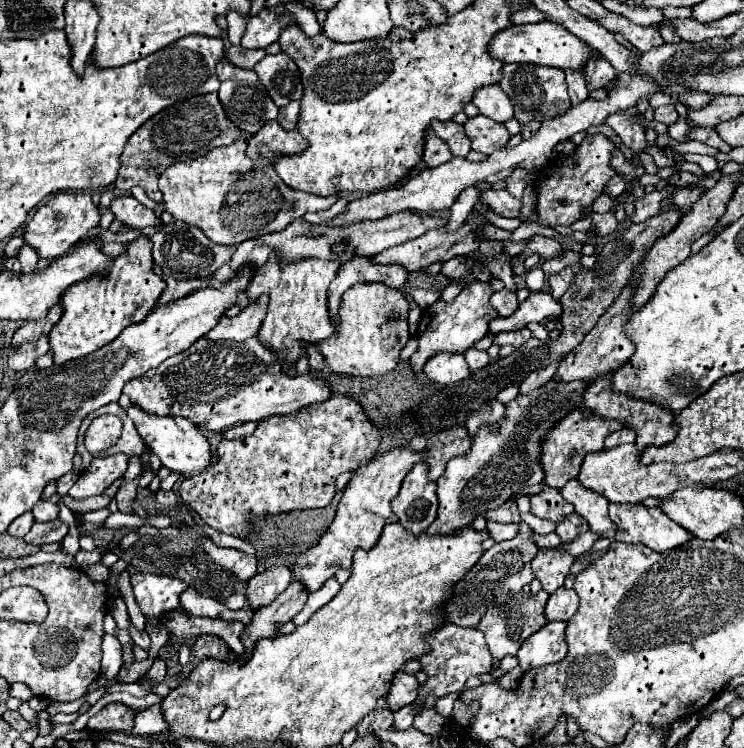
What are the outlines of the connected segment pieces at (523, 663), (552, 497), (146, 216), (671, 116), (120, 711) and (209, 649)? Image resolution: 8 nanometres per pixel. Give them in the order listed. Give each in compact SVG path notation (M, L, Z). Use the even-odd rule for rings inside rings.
M547 622L545 628L541 628L527 642L523 642L517 658L523 672L527 672L529 668L559 662L565 658L565 654L565 622Z
M545 486L543 492L539 492L537 496L531 498L531 512L539 518L559 524L563 518L574 512L574 506L567 500L563 500L563 496L557 488Z
M117 196L111 202L111 212L115 214L117 220L121 220L123 224L141 230L145 226L159 226L161 220L153 214L153 210L145 208L139 200L135 200L133 196Z
M669 104L669 106L659 106L659 108L655 108L655 120L671 126L671 124L675 124L675 122L679 120L679 114L677 114L677 110L675 110L673 104Z
M107 704L101 712L97 712L87 722L87 728L97 730L97 732L101 732L101 730L107 730L107 732L131 730L133 728L133 718L135 718L133 708L129 708L125 704Z
M201 634L195 644L191 646L191 654L197 660L203 658L217 658L217 660L229 660L231 658L231 650L229 646L223 642L223 638L215 636L215 634Z

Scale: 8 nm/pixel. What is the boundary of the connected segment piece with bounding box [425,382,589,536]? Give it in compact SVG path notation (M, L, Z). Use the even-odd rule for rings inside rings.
M547 382L531 394L517 396L507 404L507 416L501 420L497 434L487 432L483 426L473 438L467 456L457 456L447 462L443 476L437 480L439 512L435 522L425 530L429 536L455 534L473 524L477 516L499 508L509 496L521 492L525 486L543 482L543 468L539 464L539 446L549 428L555 426L565 414L583 406L583 392L589 384L583 382Z

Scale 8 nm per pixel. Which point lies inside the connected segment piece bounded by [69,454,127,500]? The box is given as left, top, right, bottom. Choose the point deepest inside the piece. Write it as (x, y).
(102, 473)

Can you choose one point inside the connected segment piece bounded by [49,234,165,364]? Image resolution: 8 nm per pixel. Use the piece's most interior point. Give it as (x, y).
(95, 311)

